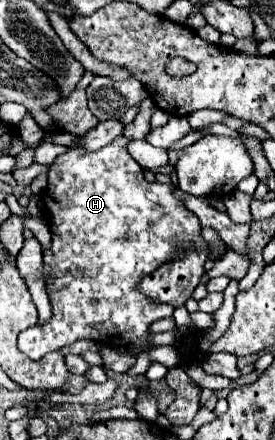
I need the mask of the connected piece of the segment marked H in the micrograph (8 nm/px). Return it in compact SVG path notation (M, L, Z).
M125 136L115 138L109 146L87 152L85 148L69 148L57 156L49 168L49 188L43 192L41 206L57 226L57 234L51 242L51 252L43 254L45 274L53 272L53 288L47 286L53 306L53 318L47 324L35 324L19 334L19 350L31 360L41 360L47 352L71 346L77 340L111 342L113 346L127 346L149 334L149 324L157 318L172 316L173 306L152 302L141 294L139 282L163 262L169 262L177 246L181 248L207 248L201 238L201 226L195 214L191 214L177 198L173 198L173 184L147 182L143 168L127 152L129 140Z

